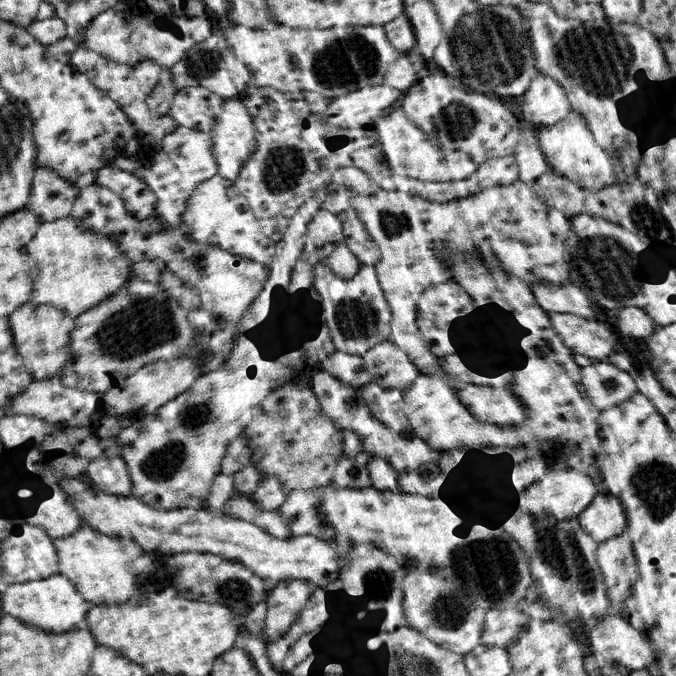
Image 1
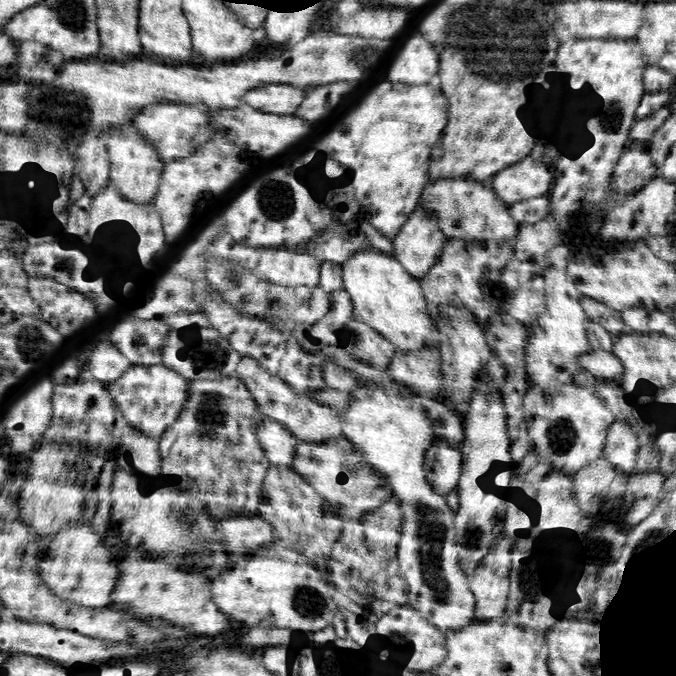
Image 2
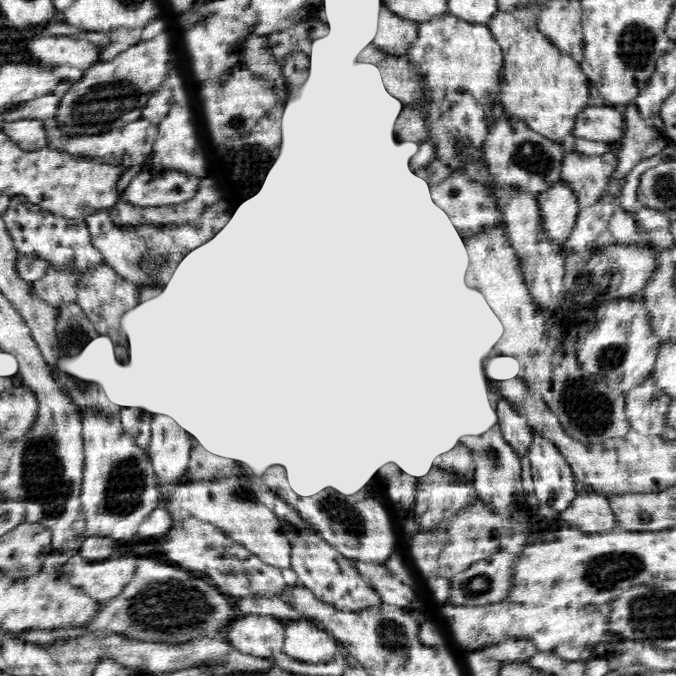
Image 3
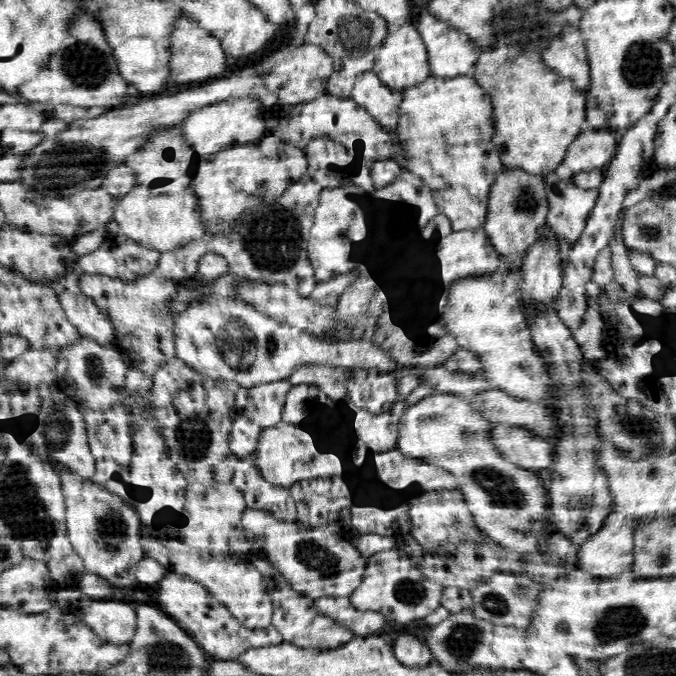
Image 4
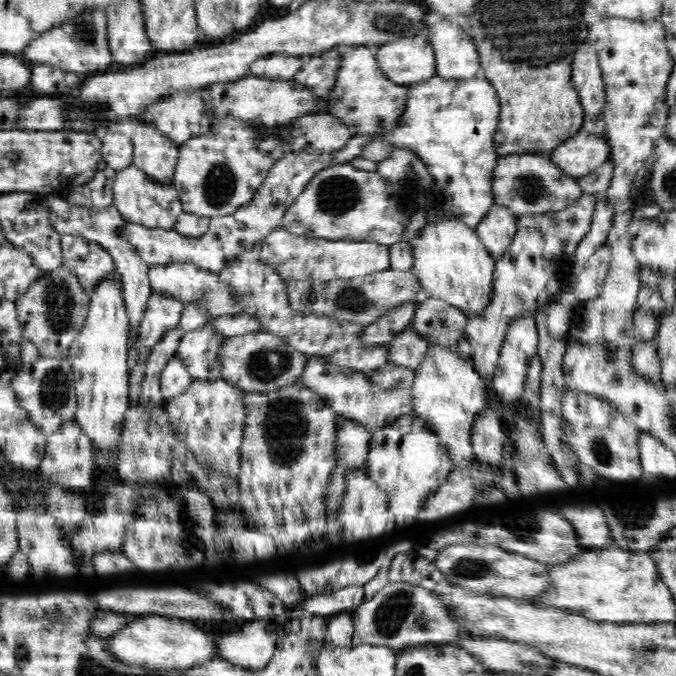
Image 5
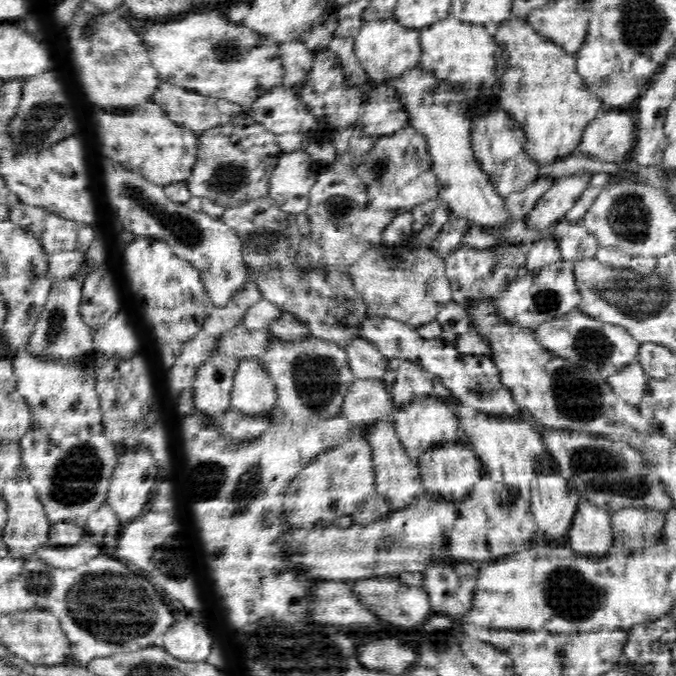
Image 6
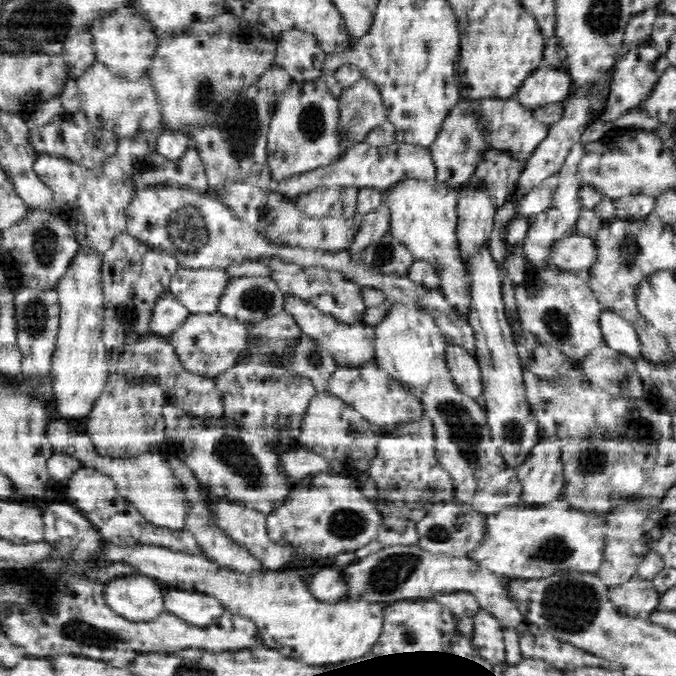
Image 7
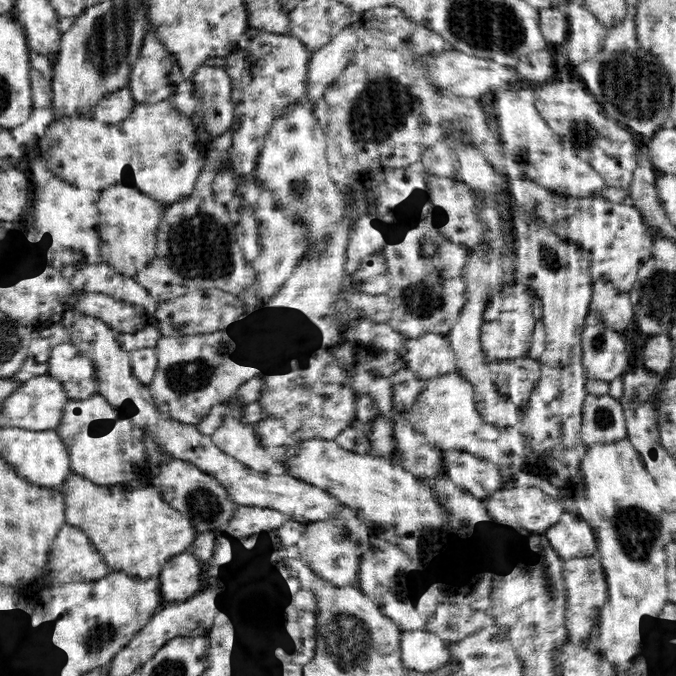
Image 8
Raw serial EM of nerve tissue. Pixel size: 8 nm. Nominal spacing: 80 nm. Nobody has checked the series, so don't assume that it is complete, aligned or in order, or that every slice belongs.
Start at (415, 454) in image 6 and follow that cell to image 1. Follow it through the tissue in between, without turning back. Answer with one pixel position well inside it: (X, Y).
(442, 420)

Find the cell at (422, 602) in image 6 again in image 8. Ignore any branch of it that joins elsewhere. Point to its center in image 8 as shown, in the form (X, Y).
(604, 358)

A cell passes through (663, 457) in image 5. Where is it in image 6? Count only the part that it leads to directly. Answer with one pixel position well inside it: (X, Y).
(658, 362)

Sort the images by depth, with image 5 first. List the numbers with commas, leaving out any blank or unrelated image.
5, 2, 7, 4, 3, 8, 1, 6

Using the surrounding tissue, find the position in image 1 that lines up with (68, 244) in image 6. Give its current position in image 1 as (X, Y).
(131, 94)

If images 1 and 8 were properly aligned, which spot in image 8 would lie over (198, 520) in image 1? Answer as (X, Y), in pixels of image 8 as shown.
(190, 437)

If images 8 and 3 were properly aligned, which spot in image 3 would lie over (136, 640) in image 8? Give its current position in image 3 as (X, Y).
(650, 76)

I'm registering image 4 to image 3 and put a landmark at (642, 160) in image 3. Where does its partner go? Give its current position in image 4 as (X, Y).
(627, 190)

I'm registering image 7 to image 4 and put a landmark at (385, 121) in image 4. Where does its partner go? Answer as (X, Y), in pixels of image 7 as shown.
(359, 20)

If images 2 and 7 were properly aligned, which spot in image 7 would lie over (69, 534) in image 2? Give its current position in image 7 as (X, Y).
(142, 472)

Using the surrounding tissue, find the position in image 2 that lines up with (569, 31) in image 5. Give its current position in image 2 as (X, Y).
(537, 53)

